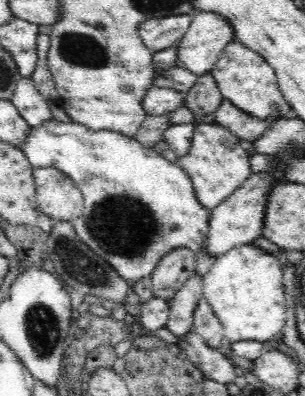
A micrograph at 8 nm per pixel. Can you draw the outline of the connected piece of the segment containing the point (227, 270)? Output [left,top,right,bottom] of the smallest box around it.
[203,243,288,343]

